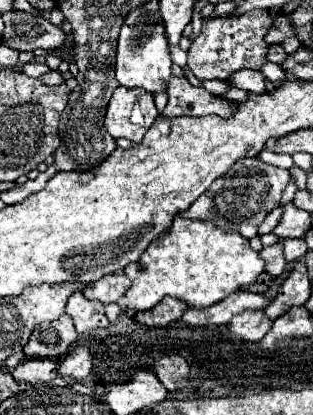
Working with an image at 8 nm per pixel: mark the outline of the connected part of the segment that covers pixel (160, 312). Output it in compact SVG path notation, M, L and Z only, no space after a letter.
M162 299L162 303L158 303L158 307L154 307L154 311L136 313L134 319L148 327L164 327L164 325L170 325L172 321L180 319L184 311L186 311L186 307L182 307L182 303L174 303L174 299Z

